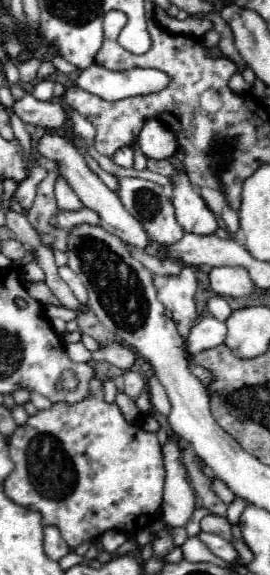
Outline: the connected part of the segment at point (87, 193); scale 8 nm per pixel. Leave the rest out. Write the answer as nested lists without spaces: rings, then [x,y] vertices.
[[[49,132],[49,134],[45,134],[45,136],[39,138],[37,150],[39,150],[41,156],[45,156],[45,158],[49,158],[49,160],[53,160],[53,162],[57,164],[59,172],[61,172],[63,178],[71,184],[71,188],[77,192],[77,196],[81,198],[81,202],[85,204],[85,208],[91,208],[91,210],[99,212],[99,216],[101,216],[101,226],[103,226],[107,232],[119,236],[121,240],[125,240],[127,244],[131,244],[131,246],[135,246],[135,248],[139,248],[139,250],[147,246],[147,234],[145,234],[143,226],[123,208],[119,196],[117,196],[113,190],[109,190],[109,188],[87,168],[83,156],[77,152],[77,148],[75,148],[67,138],[63,138],[63,136],[55,134],[55,132]]]

